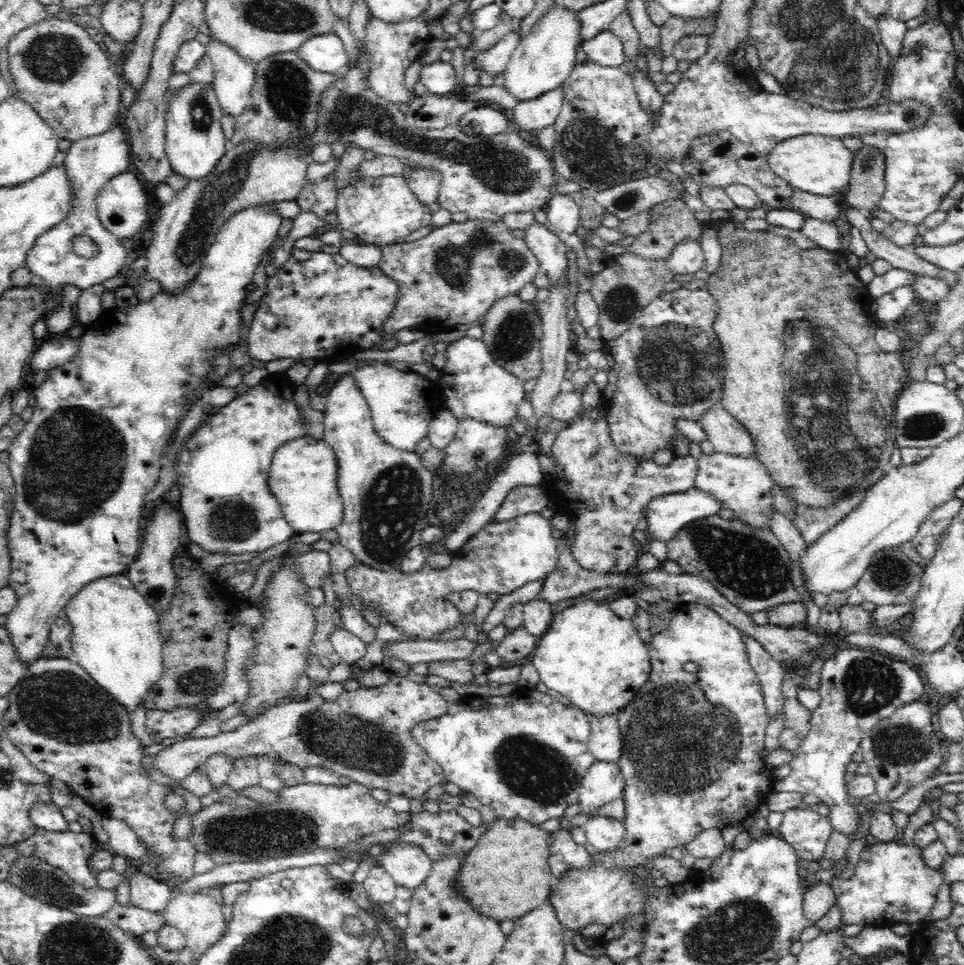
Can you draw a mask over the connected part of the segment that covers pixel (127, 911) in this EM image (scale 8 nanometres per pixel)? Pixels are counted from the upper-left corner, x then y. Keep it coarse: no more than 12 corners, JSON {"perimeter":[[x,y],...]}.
{"perimeter":[[116,904],[102,914],[124,933],[139,939],[158,932],[163,912]]}

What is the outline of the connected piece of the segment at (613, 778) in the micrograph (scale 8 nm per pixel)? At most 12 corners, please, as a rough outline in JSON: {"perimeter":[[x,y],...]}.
{"perimeter":[[595,761],[580,781],[584,814],[623,796],[616,763]]}

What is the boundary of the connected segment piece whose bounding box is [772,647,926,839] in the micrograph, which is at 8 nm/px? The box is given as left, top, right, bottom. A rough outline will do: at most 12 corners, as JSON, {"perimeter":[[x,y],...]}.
{"perimeter":[[844,648],[776,792],[812,794],[854,838],[844,774],[862,738],[926,698],[919,669]]}

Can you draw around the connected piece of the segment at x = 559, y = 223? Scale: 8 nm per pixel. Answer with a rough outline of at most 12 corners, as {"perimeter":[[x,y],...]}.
{"perimeter":[[555,193],[544,207],[553,232],[574,234],[581,226],[578,204]]}

